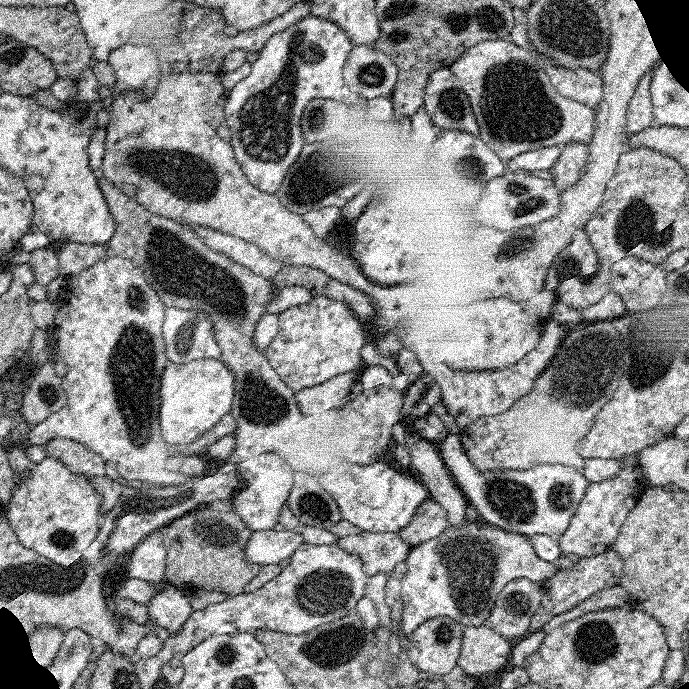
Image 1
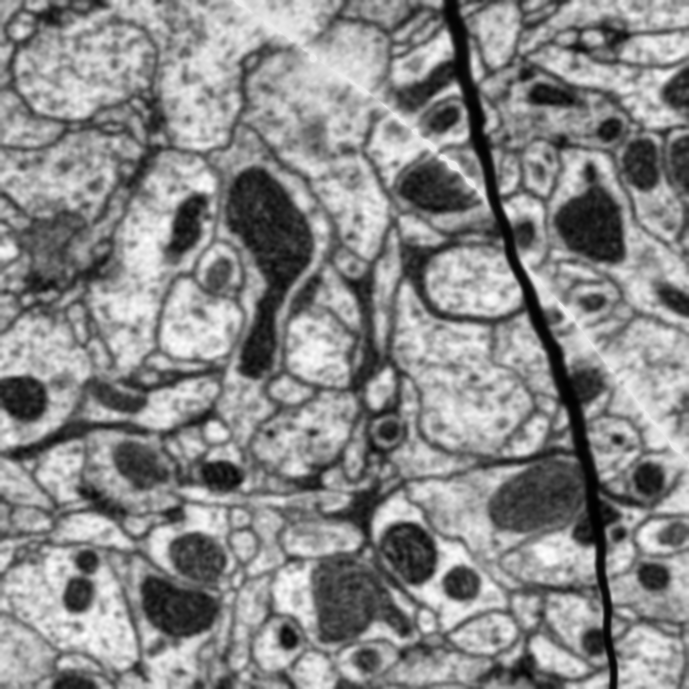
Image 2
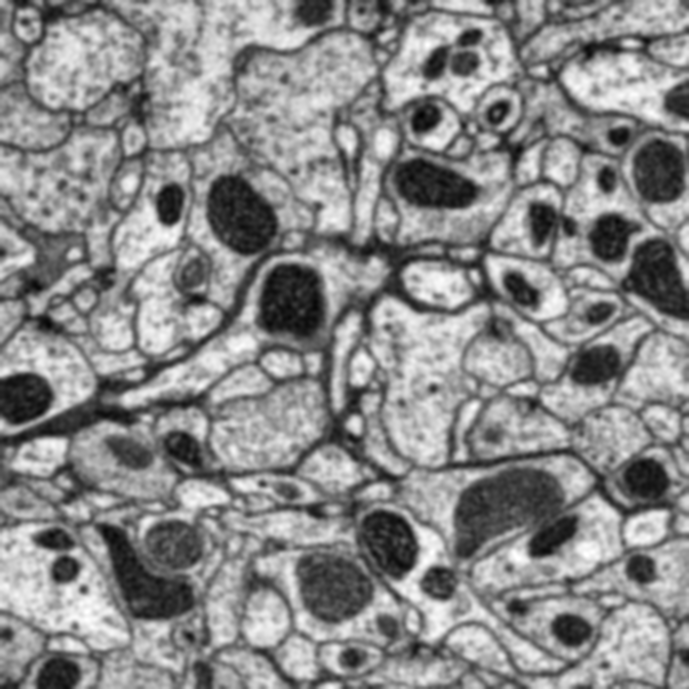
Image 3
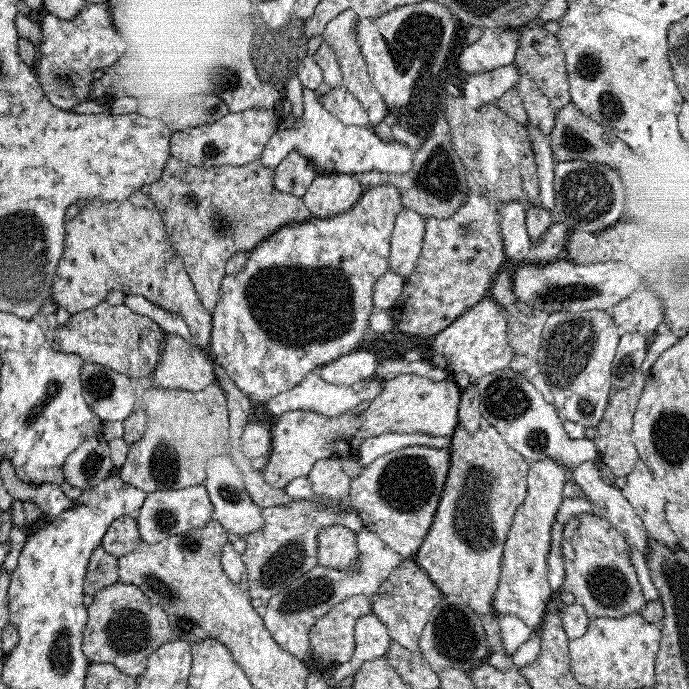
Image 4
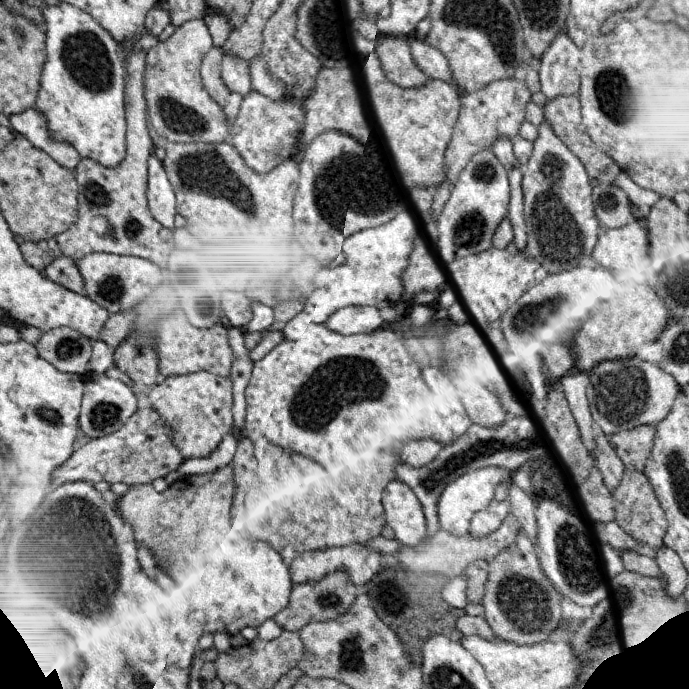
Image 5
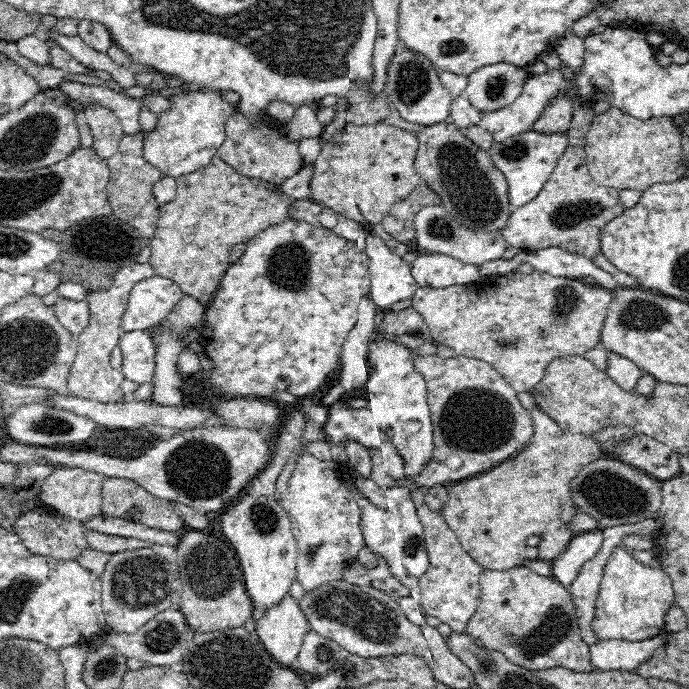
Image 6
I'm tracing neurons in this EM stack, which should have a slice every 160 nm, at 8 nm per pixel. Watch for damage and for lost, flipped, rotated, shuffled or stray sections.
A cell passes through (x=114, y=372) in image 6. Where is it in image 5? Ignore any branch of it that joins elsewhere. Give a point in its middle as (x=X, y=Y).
(x=446, y=555)

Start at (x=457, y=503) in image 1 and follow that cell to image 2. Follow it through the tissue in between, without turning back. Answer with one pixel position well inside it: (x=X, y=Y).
(x=354, y=461)

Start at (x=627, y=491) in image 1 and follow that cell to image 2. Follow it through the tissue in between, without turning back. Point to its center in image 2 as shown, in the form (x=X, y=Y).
(x=487, y=635)

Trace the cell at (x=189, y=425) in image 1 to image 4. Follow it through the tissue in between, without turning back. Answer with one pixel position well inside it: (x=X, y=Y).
(x=328, y=147)

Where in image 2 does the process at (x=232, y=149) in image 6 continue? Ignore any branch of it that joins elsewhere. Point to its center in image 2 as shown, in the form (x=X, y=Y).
(x=313, y=112)

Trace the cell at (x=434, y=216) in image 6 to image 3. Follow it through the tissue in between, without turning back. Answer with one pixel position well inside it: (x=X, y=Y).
(x=532, y=287)

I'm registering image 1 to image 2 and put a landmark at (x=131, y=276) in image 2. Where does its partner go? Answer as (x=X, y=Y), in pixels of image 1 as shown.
(x=103, y=395)

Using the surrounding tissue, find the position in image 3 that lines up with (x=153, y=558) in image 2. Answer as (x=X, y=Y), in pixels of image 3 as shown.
(x=139, y=541)

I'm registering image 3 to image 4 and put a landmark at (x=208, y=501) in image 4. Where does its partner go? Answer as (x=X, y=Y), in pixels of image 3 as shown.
(x=507, y=245)

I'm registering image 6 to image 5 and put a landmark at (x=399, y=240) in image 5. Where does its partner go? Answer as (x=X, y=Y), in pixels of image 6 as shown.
(x=410, y=414)

